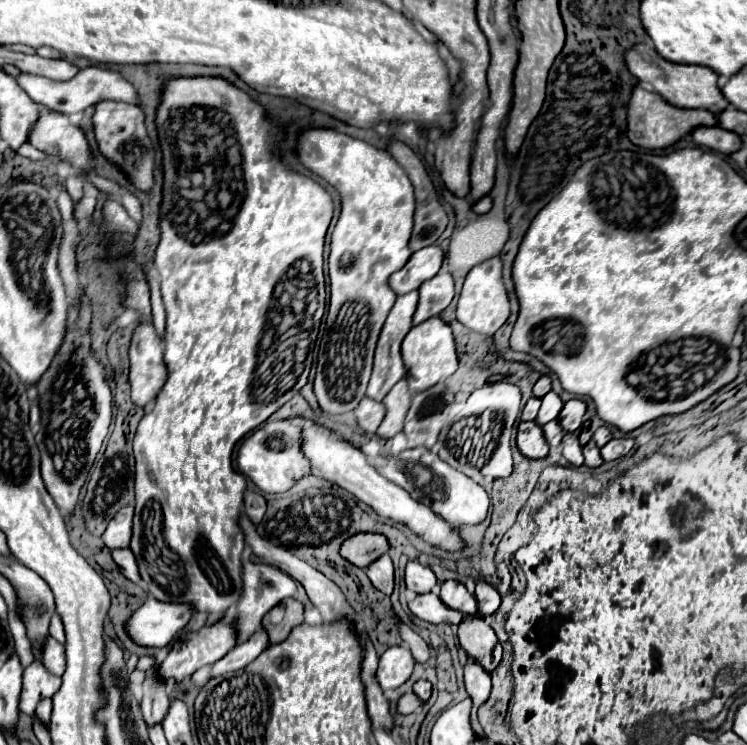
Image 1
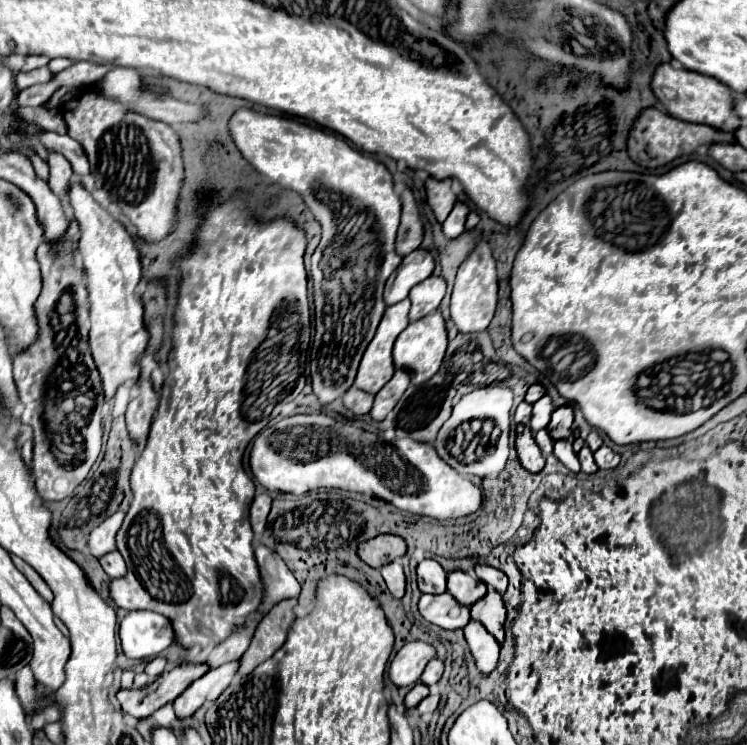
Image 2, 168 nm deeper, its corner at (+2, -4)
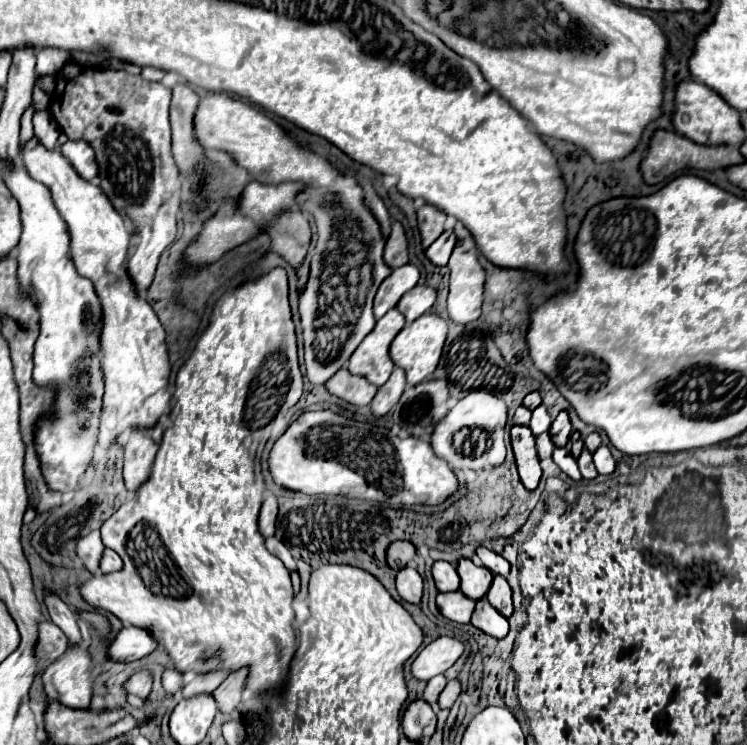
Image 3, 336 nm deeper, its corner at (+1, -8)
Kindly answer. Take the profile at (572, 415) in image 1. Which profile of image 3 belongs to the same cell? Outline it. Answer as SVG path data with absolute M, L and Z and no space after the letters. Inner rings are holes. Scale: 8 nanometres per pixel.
M560 412L550 426L550 438L556 446L566 446L570 440L570 418L566 412Z

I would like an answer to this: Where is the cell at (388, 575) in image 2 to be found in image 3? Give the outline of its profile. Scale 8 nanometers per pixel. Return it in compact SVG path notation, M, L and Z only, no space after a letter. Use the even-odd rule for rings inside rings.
M408 564L406 568L402 568L396 576L396 588L398 594L412 604L420 604L422 602L422 594L424 594L424 580L418 574L414 564Z

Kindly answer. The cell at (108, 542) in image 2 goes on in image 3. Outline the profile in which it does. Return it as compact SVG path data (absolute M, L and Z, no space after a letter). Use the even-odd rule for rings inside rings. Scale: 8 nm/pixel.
M94 530L90 532L90 536L84 536L82 540L78 540L78 546L76 546L76 554L78 558L84 562L86 570L96 574L100 570L100 558L102 558L102 552L104 552L104 544L100 540L100 532Z

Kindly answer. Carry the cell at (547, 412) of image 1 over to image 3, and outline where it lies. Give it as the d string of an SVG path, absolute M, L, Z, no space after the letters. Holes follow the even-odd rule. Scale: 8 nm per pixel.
M540 404L540 406L538 406L534 412L532 412L530 428L532 428L532 432L538 436L538 434L546 432L546 430L550 428L550 424L552 424L552 418L550 418L550 414L548 414L546 406L544 406L544 404Z

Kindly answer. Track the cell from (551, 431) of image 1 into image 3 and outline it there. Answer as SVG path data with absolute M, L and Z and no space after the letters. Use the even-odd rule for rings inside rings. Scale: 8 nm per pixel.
M544 432L544 434L536 436L535 440L536 450L538 450L538 458L540 458L540 460L544 460L544 458L550 458L556 446L552 444L552 440L550 440L548 432Z

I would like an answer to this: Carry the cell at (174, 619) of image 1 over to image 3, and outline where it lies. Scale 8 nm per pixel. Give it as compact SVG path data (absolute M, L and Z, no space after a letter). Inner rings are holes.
M124 626L114 642L108 646L106 656L116 660L116 662L132 662L148 656L150 652L156 650L156 640L138 626Z

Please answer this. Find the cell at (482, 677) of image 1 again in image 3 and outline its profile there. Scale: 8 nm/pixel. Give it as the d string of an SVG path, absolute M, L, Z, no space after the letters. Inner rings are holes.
M486 598L476 602L476 610L472 614L472 624L494 638L504 638L510 628L508 618L502 616Z

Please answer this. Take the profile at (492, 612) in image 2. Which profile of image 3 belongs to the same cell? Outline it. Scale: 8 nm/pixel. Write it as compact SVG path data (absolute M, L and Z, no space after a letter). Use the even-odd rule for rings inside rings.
M494 576L486 598L490 600L490 604L494 604L494 608L498 608L498 612L506 614L506 618L512 614L512 588L504 576Z

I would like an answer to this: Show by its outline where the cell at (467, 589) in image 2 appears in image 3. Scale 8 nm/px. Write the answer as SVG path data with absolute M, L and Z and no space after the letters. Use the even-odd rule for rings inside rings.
M460 558L458 562L458 574L460 574L460 590L470 596L472 600L480 600L486 596L490 584L492 584L492 572L486 566L476 566L468 558Z

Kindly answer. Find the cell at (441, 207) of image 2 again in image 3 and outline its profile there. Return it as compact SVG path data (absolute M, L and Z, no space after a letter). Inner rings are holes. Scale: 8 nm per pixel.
M424 204L418 210L418 228L420 228L420 236L422 236L422 248L426 250L442 232L444 232L444 222L446 222L446 214L438 212L434 206Z

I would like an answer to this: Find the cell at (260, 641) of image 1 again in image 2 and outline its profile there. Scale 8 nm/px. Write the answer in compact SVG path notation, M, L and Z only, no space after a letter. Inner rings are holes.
M233 660L229 664L221 664L219 668L209 670L205 676L195 680L175 702L175 714L179 718L191 716L205 700L217 700L217 696L231 684L239 668L239 660Z

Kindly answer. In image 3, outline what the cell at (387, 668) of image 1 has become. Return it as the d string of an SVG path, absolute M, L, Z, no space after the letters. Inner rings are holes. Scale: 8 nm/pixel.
M440 636L432 644L420 650L412 662L412 676L418 680L430 680L444 674L464 654L464 642L454 636Z

